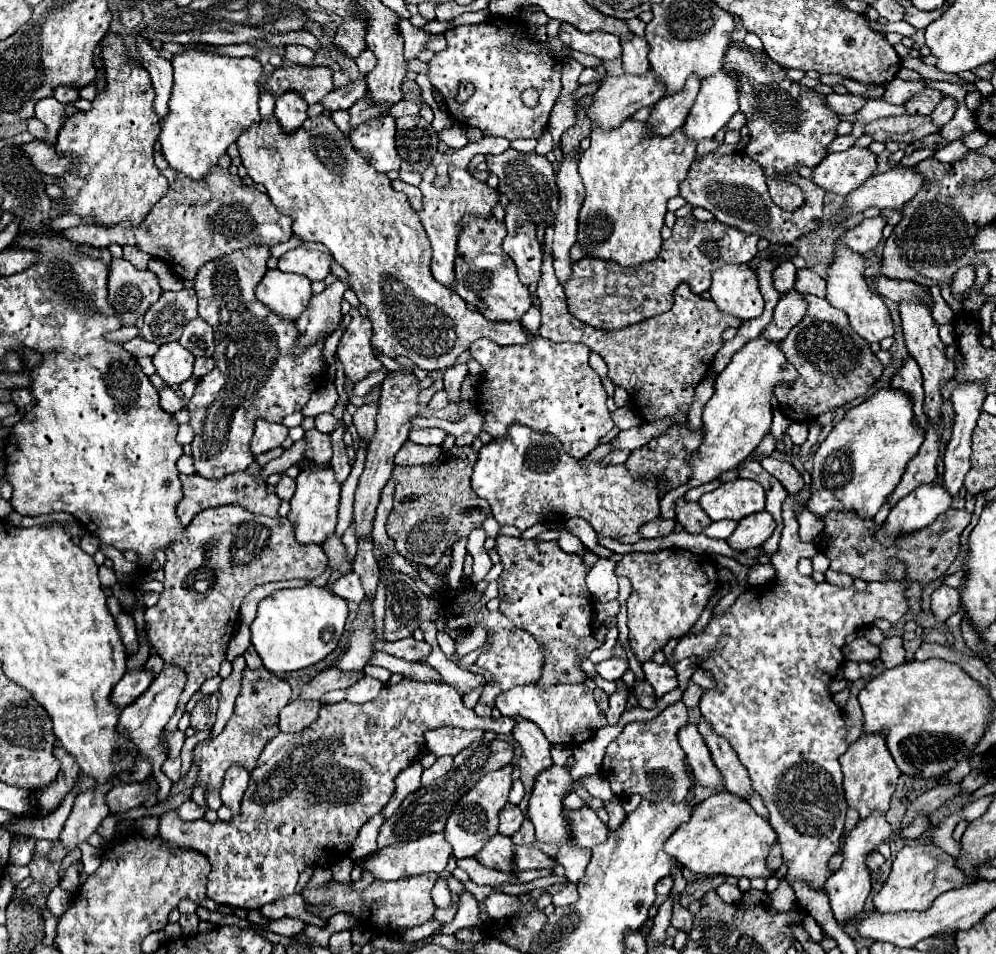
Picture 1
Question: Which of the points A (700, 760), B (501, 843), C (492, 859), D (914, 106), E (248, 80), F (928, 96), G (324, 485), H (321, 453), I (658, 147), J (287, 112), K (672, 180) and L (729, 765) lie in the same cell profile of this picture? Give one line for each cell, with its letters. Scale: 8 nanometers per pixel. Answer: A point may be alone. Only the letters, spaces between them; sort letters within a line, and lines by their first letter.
A
B C
D F
E
G
H
I K
J
L

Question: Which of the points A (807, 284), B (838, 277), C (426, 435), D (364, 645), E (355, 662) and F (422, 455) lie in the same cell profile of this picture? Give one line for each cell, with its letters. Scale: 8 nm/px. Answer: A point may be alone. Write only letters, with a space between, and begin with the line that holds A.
A
B
C
D E
F

